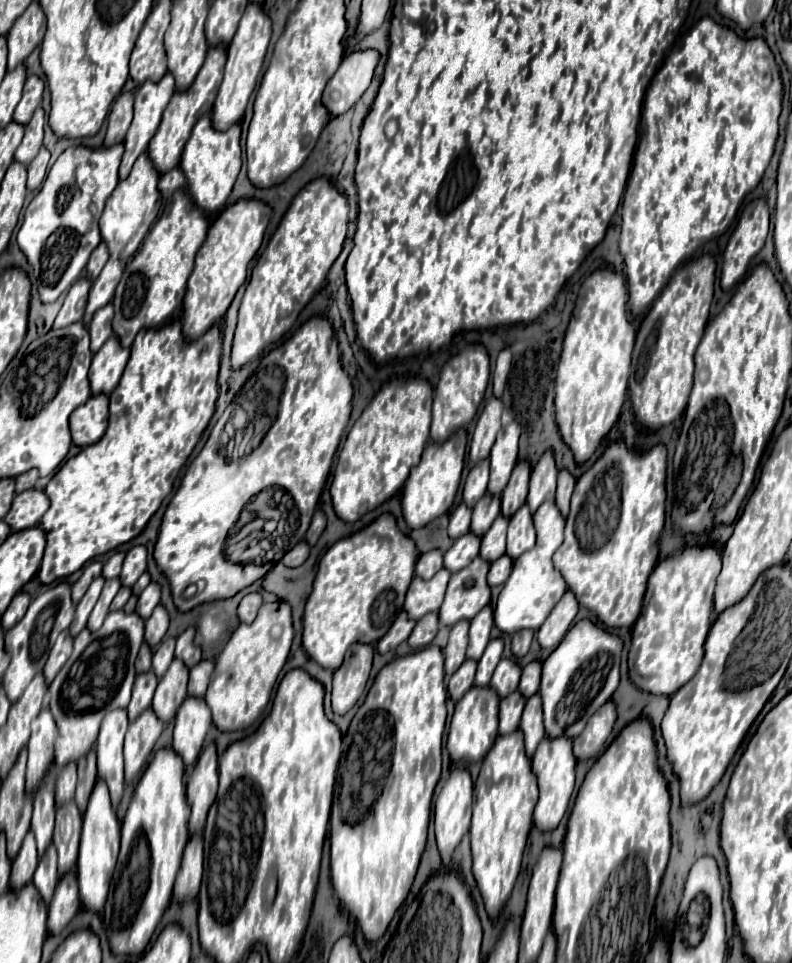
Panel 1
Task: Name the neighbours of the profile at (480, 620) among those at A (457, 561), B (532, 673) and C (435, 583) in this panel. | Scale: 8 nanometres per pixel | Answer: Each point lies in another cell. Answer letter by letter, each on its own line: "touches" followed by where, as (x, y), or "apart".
A: apart
B: apart
C: apart

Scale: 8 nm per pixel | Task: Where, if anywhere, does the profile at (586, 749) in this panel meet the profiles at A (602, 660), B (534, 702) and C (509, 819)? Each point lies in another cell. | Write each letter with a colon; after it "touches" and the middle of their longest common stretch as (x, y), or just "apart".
A: touches (589, 716)
B: apart
C: apart

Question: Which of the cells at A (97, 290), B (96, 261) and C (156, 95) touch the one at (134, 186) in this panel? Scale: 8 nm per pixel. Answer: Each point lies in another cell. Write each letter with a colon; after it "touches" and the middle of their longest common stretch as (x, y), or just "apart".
A: touches (117, 257)
B: touches (106, 246)
C: touches (132, 165)

